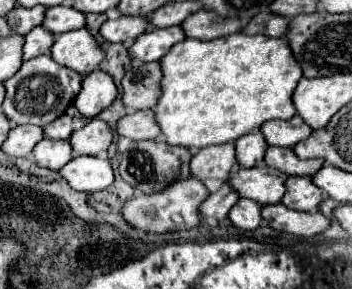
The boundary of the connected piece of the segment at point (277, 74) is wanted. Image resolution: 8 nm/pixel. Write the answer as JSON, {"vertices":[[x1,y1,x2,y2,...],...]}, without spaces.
{"vertices":[[236,33,212,41,186,39,174,45,174,49,170,49,170,53,160,59,160,63,164,71,162,97,158,99,154,111,156,121,166,137,166,143,170,145,200,149,210,145,200,141,218,141,218,143,236,141,238,137,260,129,262,123,270,119,290,119,296,113,292,105,292,93,298,81,302,79,302,69,298,69,298,61,294,61,290,45,286,45,286,39,282,37,274,39,266,35]]}

